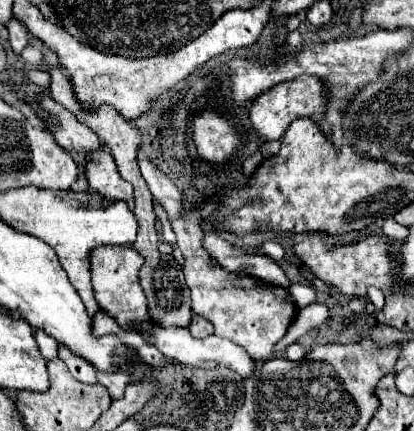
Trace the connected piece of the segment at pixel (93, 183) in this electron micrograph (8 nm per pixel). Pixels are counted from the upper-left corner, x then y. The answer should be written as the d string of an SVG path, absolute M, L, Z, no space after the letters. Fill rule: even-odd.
M99 151L93 157L89 157L85 175L89 181L89 191L93 193L101 193L105 199L109 201L117 201L123 199L127 203L131 203L133 199L133 185L129 185L129 181L121 179L115 161L109 153Z

